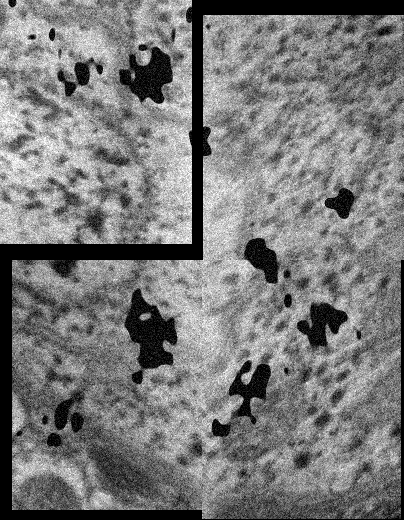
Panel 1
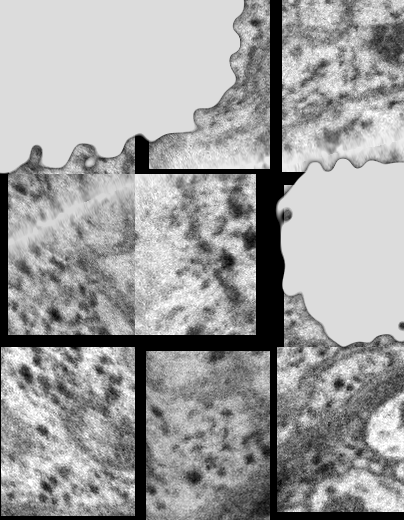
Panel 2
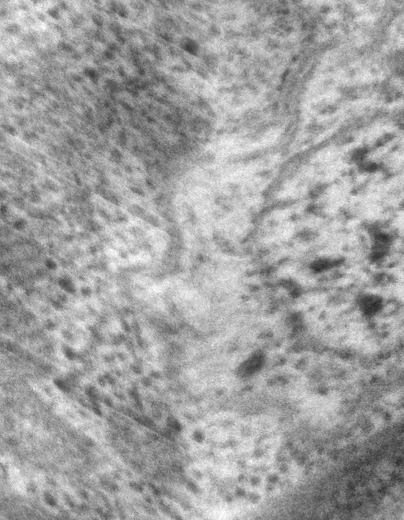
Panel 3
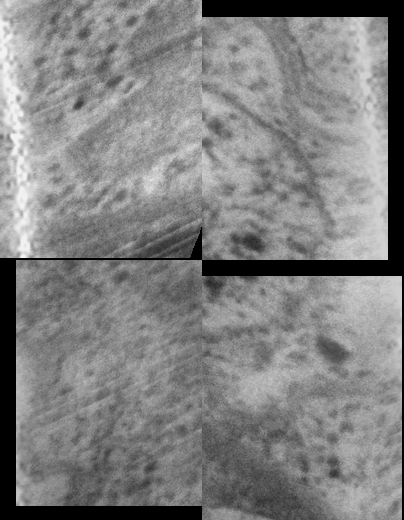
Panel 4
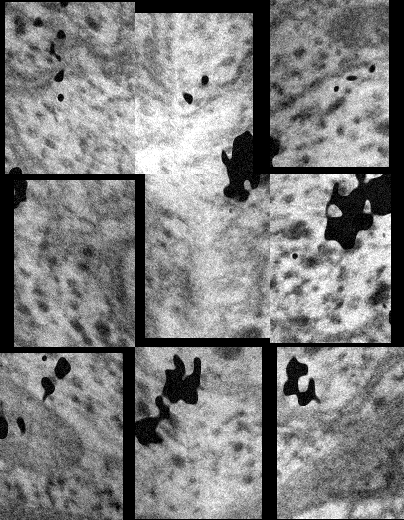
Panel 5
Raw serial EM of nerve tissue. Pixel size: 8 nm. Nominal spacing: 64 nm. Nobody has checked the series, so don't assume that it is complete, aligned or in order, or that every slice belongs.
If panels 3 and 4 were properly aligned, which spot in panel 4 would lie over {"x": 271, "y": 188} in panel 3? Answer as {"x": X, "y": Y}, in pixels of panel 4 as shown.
{"x": 308, "y": 169}

